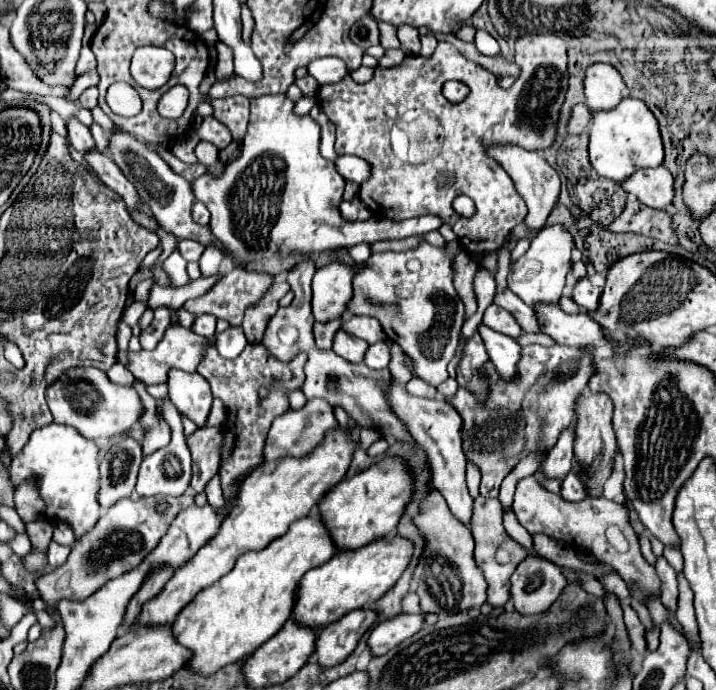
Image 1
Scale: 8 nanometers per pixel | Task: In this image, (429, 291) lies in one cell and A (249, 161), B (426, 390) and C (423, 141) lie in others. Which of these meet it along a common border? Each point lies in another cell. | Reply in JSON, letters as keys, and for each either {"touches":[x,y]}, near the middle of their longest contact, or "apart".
{"A":{"touches":[338,247]},"B":{"touches":[424,380]},"C":{"touches":[460,242]}}

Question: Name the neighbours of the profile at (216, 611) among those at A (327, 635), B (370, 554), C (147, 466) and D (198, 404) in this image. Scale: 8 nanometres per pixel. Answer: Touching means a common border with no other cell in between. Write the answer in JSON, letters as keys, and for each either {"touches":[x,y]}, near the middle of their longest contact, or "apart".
{"A":"apart","B":{"touches":[304,575]},"C":"apart","D":"apart"}

